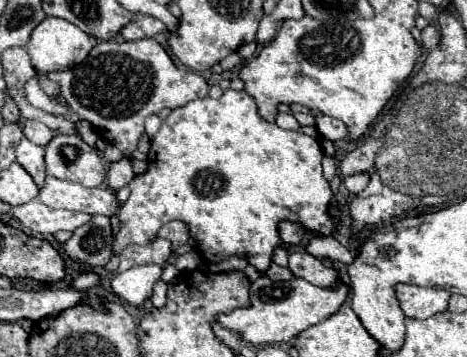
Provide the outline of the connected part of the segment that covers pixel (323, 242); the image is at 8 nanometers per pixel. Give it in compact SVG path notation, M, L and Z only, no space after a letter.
M315 238L307 244L307 252L315 258L331 258L341 264L351 264L355 260L355 252L347 250L335 238Z

